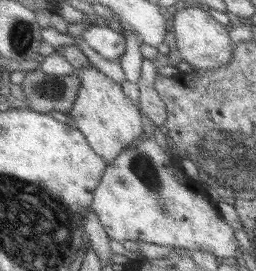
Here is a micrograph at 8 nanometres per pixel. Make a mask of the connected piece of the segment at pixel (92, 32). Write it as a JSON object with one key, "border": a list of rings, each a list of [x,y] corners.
{"border":[[[91,25],[82,35],[83,43],[95,50],[105,60],[119,62],[125,54],[125,38],[119,32],[115,32],[108,26]]]}

